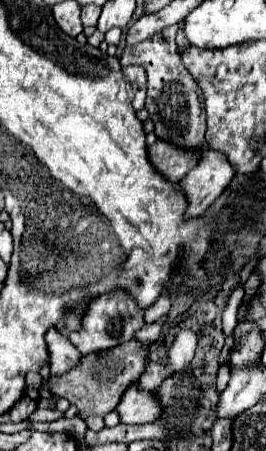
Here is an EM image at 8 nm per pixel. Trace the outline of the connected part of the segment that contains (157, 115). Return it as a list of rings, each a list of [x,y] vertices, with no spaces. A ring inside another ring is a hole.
[[[169,26],[161,32],[157,32],[151,40],[125,46],[121,54],[121,64],[141,64],[147,70],[147,104],[149,118],[155,122],[155,134],[161,140],[179,144],[181,148],[199,148],[205,144],[205,110],[203,110],[203,96],[199,94],[199,88],[193,80],[193,76],[187,72],[187,68],[181,62],[179,48],[175,42],[179,26]]]

